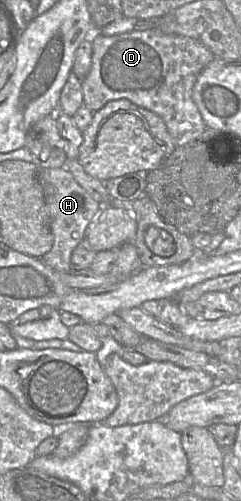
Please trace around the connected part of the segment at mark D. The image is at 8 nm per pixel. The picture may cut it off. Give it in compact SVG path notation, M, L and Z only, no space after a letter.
M158 28L113 36L91 35L91 69L81 82L85 108L95 112L110 101L129 100L160 116L176 147L206 131L192 92L200 72L215 59L207 47L193 38L165 34Z

